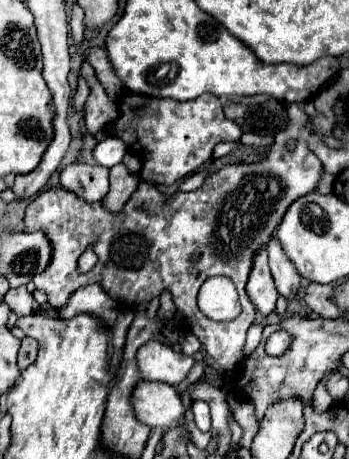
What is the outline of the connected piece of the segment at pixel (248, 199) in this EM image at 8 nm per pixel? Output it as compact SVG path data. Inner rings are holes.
M290 103L288 105L288 125L284 131L280 131L276 135L276 143L272 145L272 151L268 153L268 157L262 163L228 165L222 169L226 173L212 173L200 189L196 189L192 193L180 191L174 197L166 197L154 185L140 181L138 189L130 195L130 199L126 201L126 205L122 207L120 213L108 211L102 201L88 203L64 187L52 187L48 191L42 191L28 205L24 221L22 221L22 231L44 231L44 235L52 247L52 259L50 259L48 267L40 275L34 275L34 279L32 279L36 289L46 291L48 303L54 309L60 309L78 287L84 287L90 283L100 283L112 299L122 299L122 301L126 301L126 305L150 301L150 299L158 297L162 293L162 289L170 289L174 305L178 307L178 311L184 313L188 329L200 339L200 343L206 347L208 355L212 359L216 359L224 371L236 369L238 361L242 359L246 331L254 323L254 315L256 315L256 307L252 305L252 301L248 299L248 293L246 293L246 281L248 281L248 273L250 273L250 265L252 265L252 251L258 251L260 247L264 247L268 243L270 235L280 225L288 205L294 199L298 199L300 195L314 191L320 181L320 175L322 175L320 159L308 149L310 129L306 123L308 123L308 115L304 113L304 109L298 103ZM290 139L294 139L298 143L292 153L286 151L286 147L284 147L286 141L290 141ZM86 249L94 249L94 253L98 255L98 263L94 265L92 271L78 273L76 261ZM212 275L224 275L234 281L238 295L240 295L240 303L242 303L242 317L236 317L232 321L212 321L201 312L200 315L196 315L196 293L198 293L200 285Z

